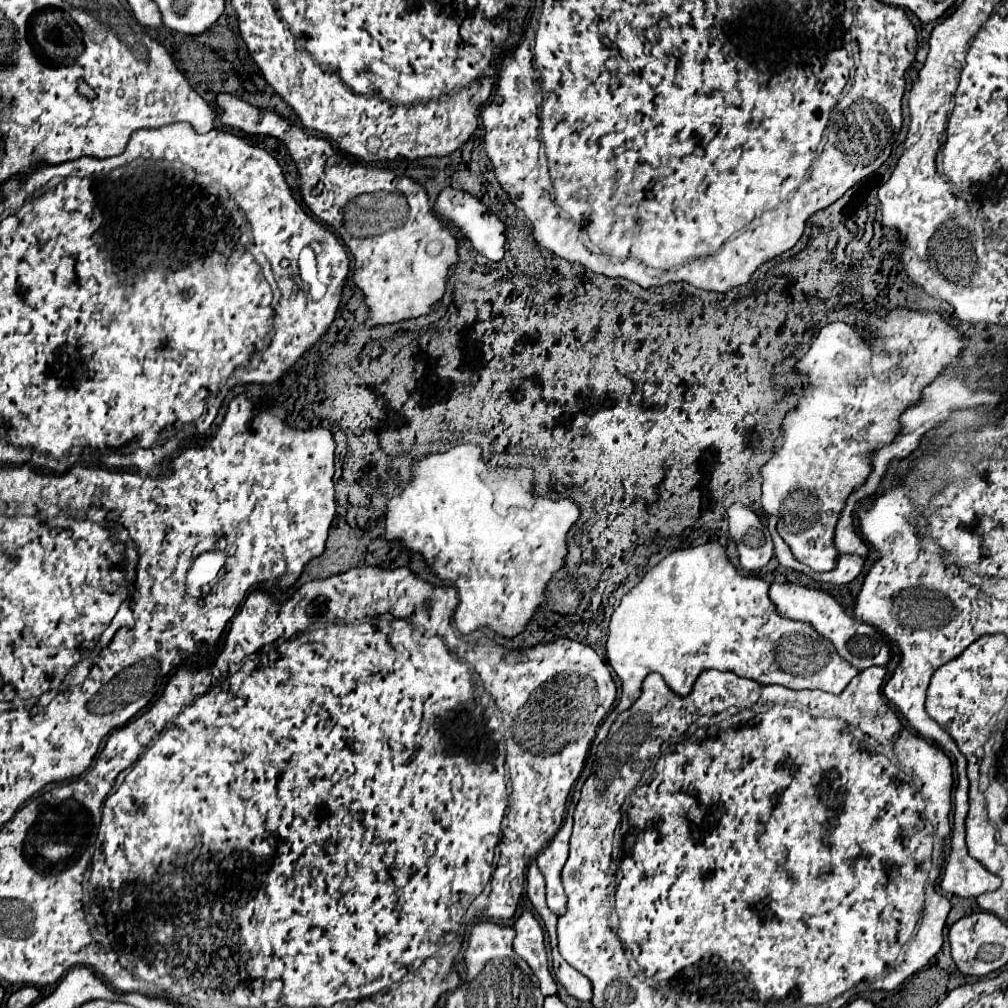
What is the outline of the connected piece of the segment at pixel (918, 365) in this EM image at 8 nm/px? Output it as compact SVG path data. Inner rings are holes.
M908 309L900 311L902 313L892 311L888 315L890 321L878 319L876 315L872 317L870 329L874 331L874 340L869 344L862 341L862 337L846 323L830 323L820 329L820 335L812 343L810 351L796 365L798 371L810 377L810 385L800 397L798 407L792 409L784 419L782 449L776 453L774 461L768 461L762 467L762 509L768 515L778 517L778 533L788 543L794 559L812 567L814 571L830 571L834 567L834 561L838 557L832 541L834 527L840 511L844 509L846 497L852 493L854 487L864 483L864 479L872 471L868 463L868 451L882 447L896 435L900 413L910 403L916 403L920 399L922 387L930 385L941 376L944 365L956 359L962 349L962 335L956 333L940 315L916 313Z

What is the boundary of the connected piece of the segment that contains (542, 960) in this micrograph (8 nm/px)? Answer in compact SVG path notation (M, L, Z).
M522 913L516 923L516 939L514 939L514 951L530 965L534 975L540 981L542 993L554 995L556 993L556 981L550 975L548 969L548 957L546 957L546 947L544 947L544 935L538 919L532 913Z

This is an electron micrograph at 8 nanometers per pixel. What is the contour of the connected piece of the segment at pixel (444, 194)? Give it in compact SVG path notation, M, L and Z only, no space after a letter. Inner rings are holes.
M444 187L436 197L434 209L444 221L456 225L462 231L462 235L472 241L478 253L482 253L490 261L500 261L504 257L504 223L490 209L486 209L474 195L462 189Z

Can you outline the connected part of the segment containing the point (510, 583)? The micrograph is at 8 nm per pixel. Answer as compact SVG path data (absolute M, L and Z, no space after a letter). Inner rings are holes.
M466 443L446 453L434 453L414 463L414 479L402 491L402 495L390 499L386 513L386 539L400 539L412 553L422 553L432 573L440 579L450 579L458 591L458 607L454 621L460 633L472 633L486 625L492 631L514 637L532 619L538 605L544 603L546 583L554 573L564 567L566 557L566 533L576 523L580 511L572 499L534 499L530 507L508 507L506 513L498 513L494 507L496 495L530 495L532 469L488 469L482 463L480 447Z

